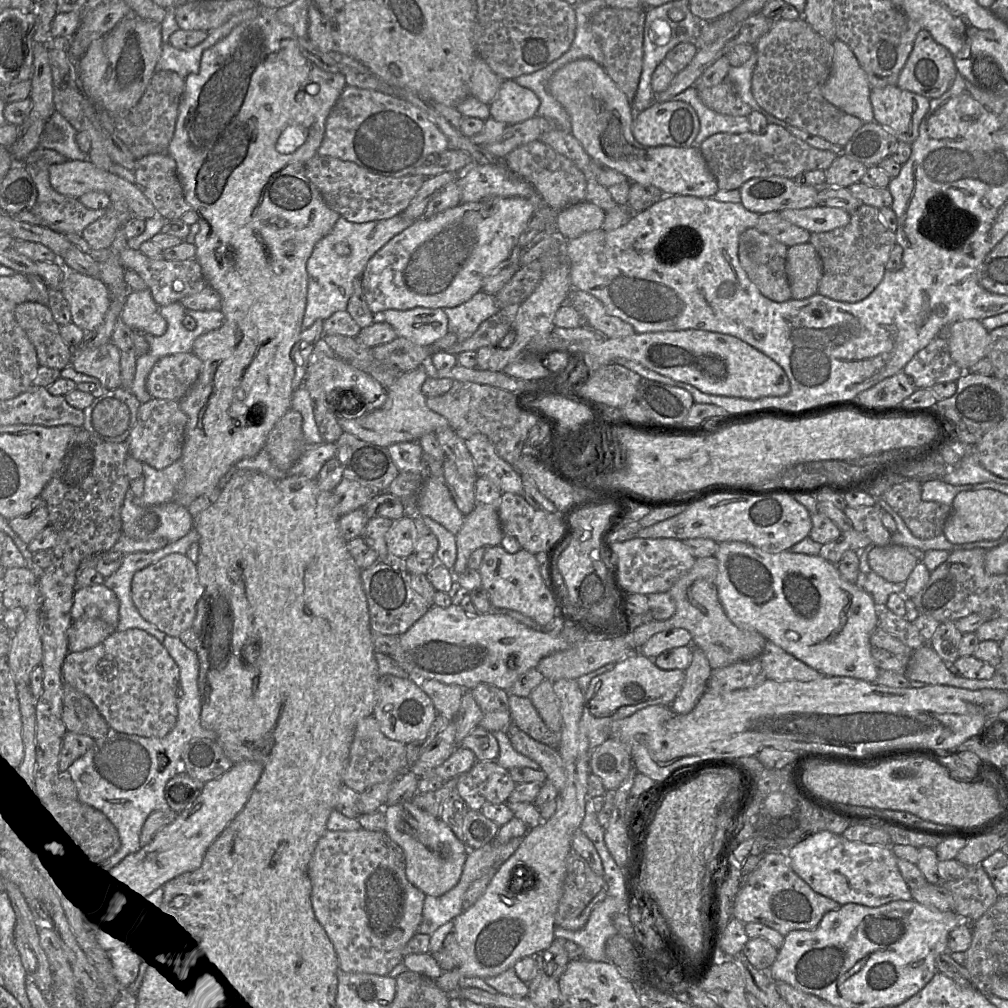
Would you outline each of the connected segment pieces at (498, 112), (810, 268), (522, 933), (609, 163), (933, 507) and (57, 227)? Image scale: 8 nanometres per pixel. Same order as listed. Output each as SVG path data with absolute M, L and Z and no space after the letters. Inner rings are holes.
M505 79L488 106L492 118L513 125L534 117L539 105L539 99L531 90L519 86L514 80Z
M809 242L788 247L786 273L792 299L802 300L817 294L823 266L815 247Z
M570 679L554 681L553 689L559 699L562 716L558 752L566 770L565 788L556 798L558 808L554 815L548 821L530 828L517 850L499 866L484 894L452 921L452 932L464 952L464 962L434 980L448 995L458 988L461 978L497 976L512 968L519 959L536 956L546 950L555 939L554 918L563 893L572 837L585 817L591 772L590 748L579 730L584 693L576 680Z
M578 59L558 69L548 82L549 93L562 105L570 117L571 134L592 160L627 177L631 183L652 185L665 195L711 198L718 191L718 183L698 147L655 146L645 147L632 134L635 112L631 102L606 73L604 67L591 59Z
M906 480L889 488L883 499L899 514L914 536L928 539L943 532L951 505L922 500L921 488L922 482Z
M40 160L24 164L38 191L37 202L30 212L40 217L44 227L54 232L81 235L83 230L102 217L107 209L87 208L78 198L54 190L49 179L51 165Z

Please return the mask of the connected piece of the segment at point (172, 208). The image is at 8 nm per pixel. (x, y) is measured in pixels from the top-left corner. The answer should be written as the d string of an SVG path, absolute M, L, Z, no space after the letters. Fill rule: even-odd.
M152 154L135 163L135 185L154 205L158 213L166 219L180 219L184 213L192 210L186 202L183 187L177 173L175 160L168 154Z

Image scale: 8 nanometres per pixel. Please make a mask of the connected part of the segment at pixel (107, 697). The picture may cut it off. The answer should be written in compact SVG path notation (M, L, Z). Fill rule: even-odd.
M116 630L96 647L69 652L61 675L64 684L91 699L111 731L163 737L176 724L179 667L161 642L143 630Z

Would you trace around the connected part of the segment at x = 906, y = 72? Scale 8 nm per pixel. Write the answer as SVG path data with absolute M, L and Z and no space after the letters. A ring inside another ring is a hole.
M921 29L916 36L913 49L899 74L897 86L928 99L935 99L941 97L951 87L957 73L950 51L937 43L930 32Z

